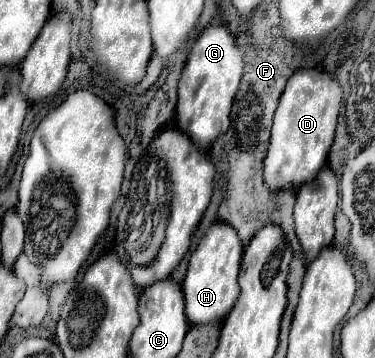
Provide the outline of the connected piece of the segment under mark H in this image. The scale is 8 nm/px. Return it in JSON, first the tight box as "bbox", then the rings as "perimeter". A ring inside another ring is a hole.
{"bbox":[183,223,243,325],"perimeter":[[[213,223],[191,253],[187,275],[183,281],[185,313],[191,323],[203,325],[211,321],[223,321],[239,297],[237,273],[241,265],[243,243],[237,231],[229,223]]]}

